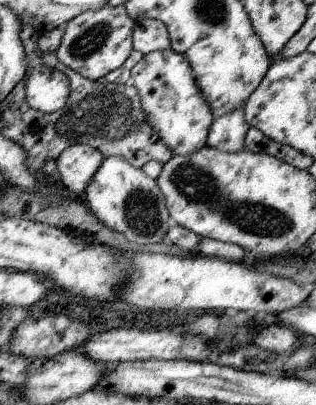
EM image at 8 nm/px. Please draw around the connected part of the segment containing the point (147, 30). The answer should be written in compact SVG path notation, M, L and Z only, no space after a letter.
M143 20L133 28L133 50L143 56L151 52L163 52L171 48L167 26L161 20Z

